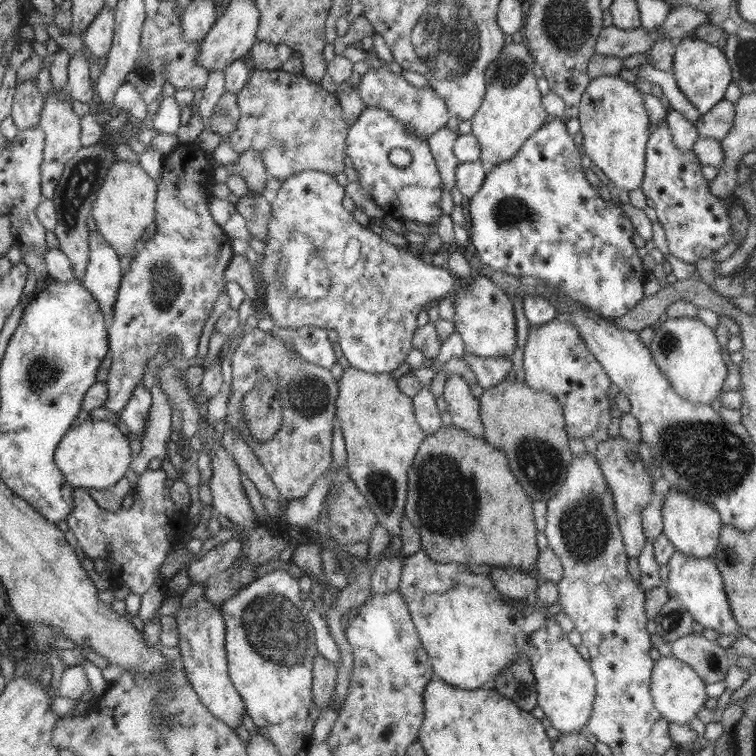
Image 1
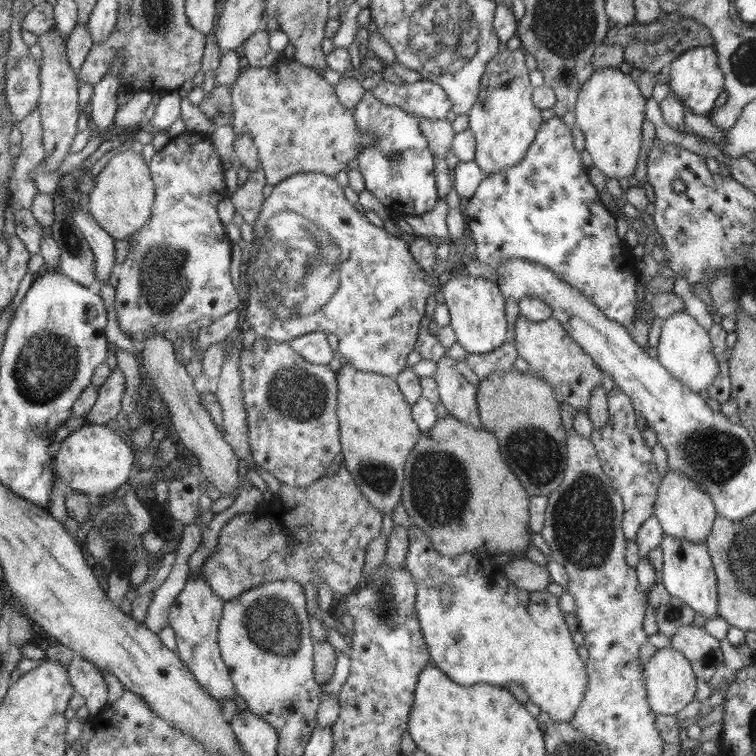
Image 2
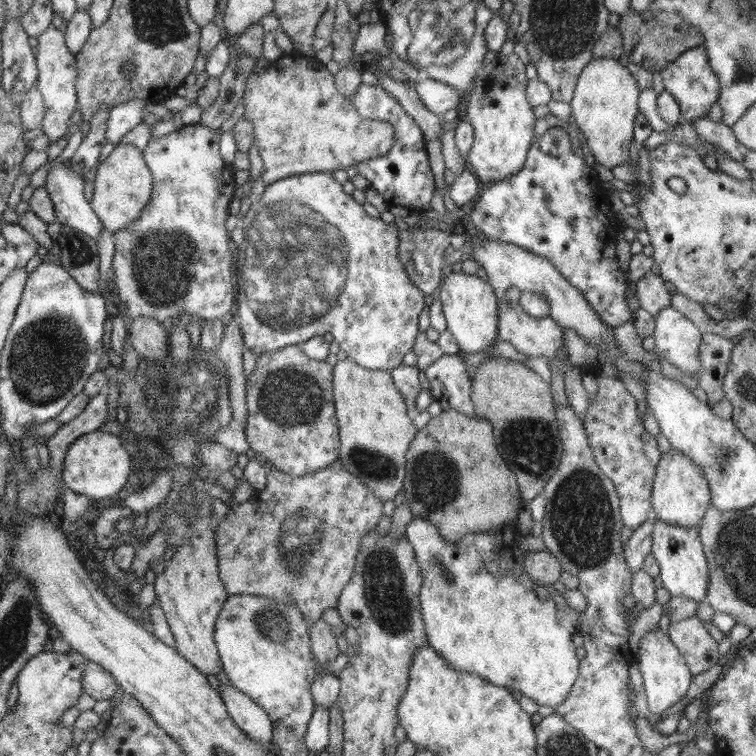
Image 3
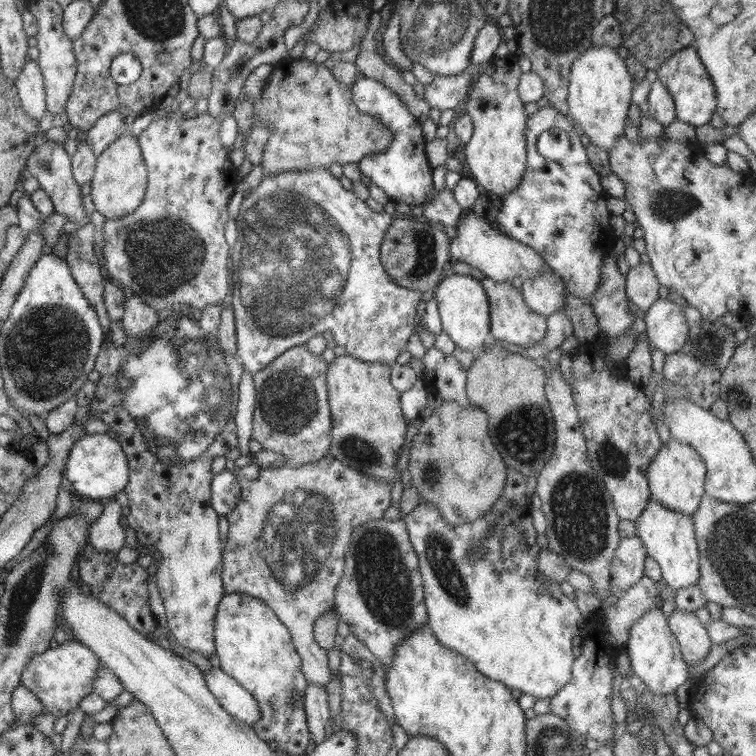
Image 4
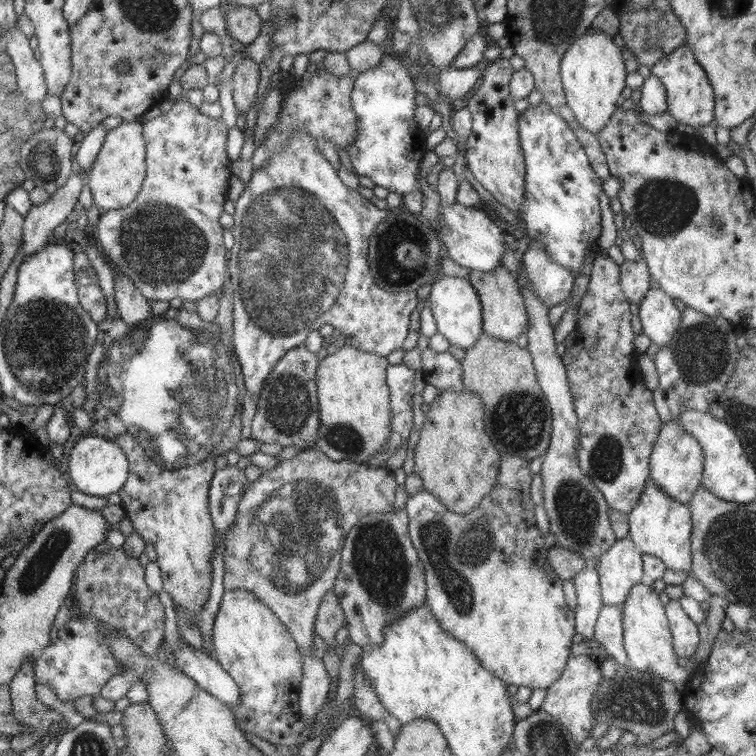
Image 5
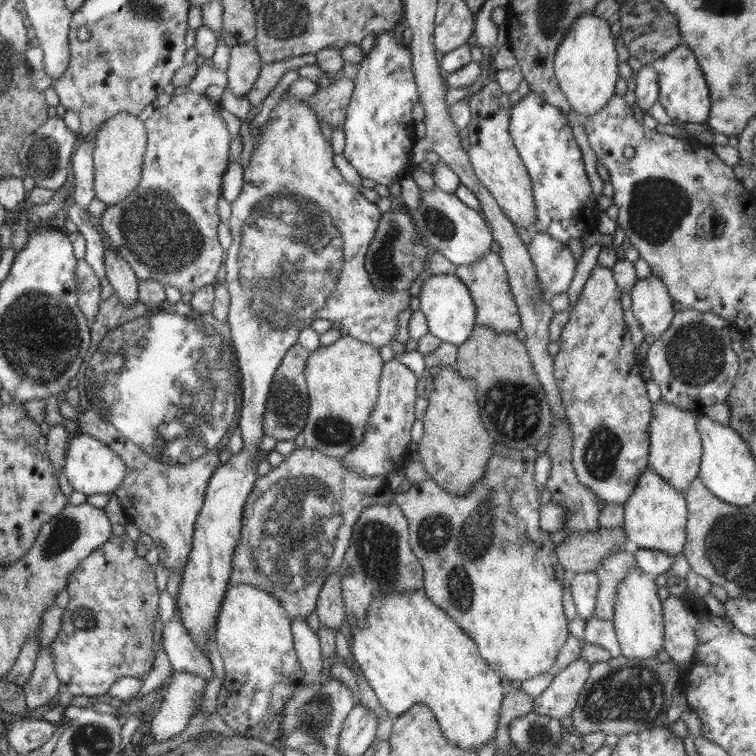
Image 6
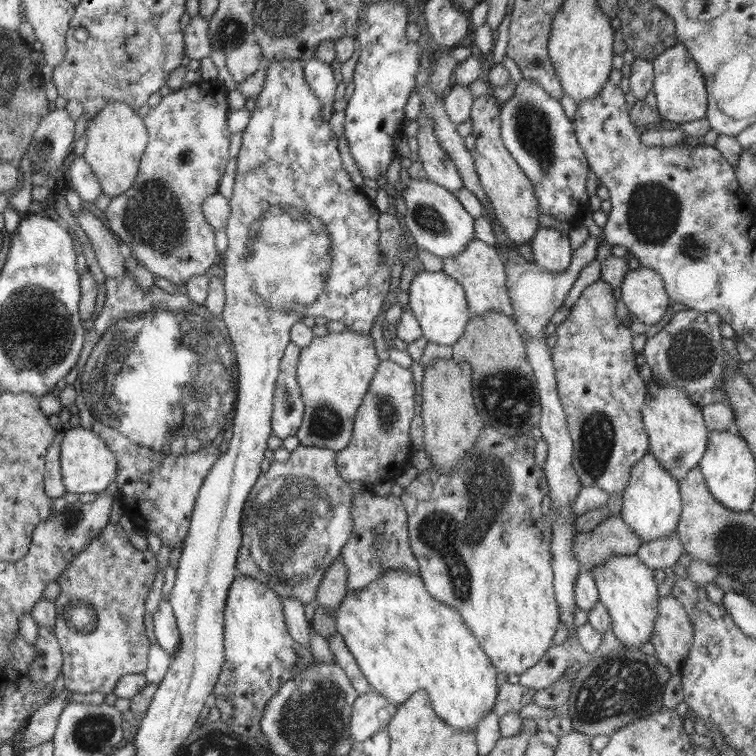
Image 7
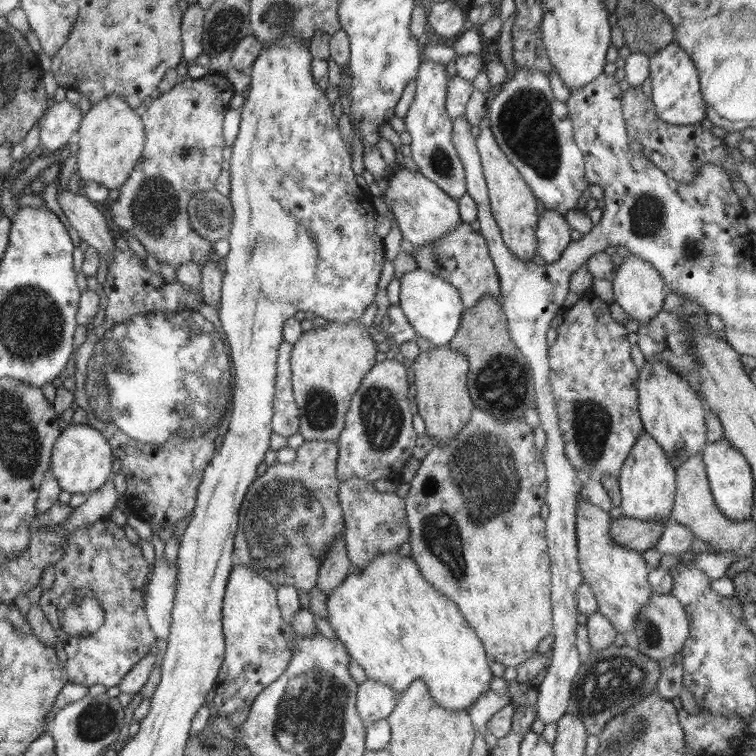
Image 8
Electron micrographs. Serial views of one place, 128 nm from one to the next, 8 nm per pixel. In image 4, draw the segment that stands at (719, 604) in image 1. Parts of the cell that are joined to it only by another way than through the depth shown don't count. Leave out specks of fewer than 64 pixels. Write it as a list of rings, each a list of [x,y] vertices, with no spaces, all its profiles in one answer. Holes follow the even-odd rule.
[[[650,498],[635,524],[635,535],[642,541],[647,556],[651,556],[660,565],[662,576],[670,588],[678,590],[697,584],[700,576],[699,552],[693,517],[667,509]]]

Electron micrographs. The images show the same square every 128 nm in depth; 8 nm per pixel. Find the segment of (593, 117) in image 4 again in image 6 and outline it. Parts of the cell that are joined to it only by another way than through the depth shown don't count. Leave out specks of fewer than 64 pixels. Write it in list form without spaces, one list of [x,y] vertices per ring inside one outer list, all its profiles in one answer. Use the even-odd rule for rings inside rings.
[[[593,13],[580,15],[556,48],[553,60],[556,80],[567,101],[582,118],[592,116],[605,108],[608,99],[616,92],[618,53],[610,25]]]

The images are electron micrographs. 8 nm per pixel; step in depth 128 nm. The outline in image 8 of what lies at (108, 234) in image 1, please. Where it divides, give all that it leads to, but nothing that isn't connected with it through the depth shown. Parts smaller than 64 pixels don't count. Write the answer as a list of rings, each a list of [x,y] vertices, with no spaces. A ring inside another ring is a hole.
[[[118,95],[106,96],[90,105],[77,132],[79,149],[76,158],[80,181],[94,181],[109,190],[124,186],[142,156],[145,145],[144,125],[135,109]]]

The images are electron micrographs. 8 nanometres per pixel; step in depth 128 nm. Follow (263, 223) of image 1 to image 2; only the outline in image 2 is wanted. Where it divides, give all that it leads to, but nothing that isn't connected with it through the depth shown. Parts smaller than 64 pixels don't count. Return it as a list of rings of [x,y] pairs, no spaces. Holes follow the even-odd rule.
[[[260,167],[255,174],[251,174],[249,180],[236,188],[236,192],[230,197],[235,210],[243,217],[246,224],[256,226],[264,206],[263,187],[266,186],[263,170]]]

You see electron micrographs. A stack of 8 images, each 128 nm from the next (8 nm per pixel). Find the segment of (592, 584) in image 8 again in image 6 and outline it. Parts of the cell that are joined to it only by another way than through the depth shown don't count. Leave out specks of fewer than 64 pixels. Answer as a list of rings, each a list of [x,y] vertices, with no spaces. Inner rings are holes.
[[[632,567],[617,586],[615,594],[613,623],[616,636],[623,656],[636,660],[656,660],[658,653],[664,650],[664,619],[662,600],[658,597],[657,585],[654,578],[640,568]]]

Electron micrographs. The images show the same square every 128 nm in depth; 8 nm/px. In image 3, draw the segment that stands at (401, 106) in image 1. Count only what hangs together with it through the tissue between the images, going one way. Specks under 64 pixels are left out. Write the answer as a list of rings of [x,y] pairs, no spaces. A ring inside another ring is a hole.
[[[429,77],[419,83],[416,81],[414,88],[421,103],[434,114],[442,116],[448,110],[457,108],[459,105],[459,92],[445,82]]]

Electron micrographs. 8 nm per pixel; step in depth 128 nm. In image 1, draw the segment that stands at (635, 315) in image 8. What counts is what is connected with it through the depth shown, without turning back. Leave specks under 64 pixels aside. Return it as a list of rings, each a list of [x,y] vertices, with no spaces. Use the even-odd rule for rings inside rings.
[[[669,318],[655,327],[649,349],[658,368],[681,397],[695,403],[708,404],[720,398],[727,368],[713,328],[697,318]]]

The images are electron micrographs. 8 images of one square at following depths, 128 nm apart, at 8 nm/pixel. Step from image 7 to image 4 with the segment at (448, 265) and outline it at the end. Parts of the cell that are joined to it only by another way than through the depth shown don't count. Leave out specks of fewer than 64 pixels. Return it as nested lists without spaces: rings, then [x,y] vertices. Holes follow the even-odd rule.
[[[484,277],[479,281],[486,291],[490,304],[490,338],[497,338],[504,345],[518,344],[518,346],[528,348],[545,337],[547,318],[532,312],[526,306],[522,293],[512,285],[510,280],[495,281]]]

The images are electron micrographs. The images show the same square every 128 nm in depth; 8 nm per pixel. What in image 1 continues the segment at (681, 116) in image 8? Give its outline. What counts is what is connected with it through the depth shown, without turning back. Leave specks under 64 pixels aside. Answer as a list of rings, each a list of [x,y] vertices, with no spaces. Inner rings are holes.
[[[689,35],[676,42],[672,73],[682,94],[701,115],[706,114],[716,104],[724,103],[726,88],[732,82],[730,65],[723,49]]]

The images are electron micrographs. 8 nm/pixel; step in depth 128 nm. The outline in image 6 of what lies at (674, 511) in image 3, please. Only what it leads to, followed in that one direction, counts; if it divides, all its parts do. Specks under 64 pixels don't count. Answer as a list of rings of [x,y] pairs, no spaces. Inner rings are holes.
[[[664,400],[652,405],[652,418],[649,422],[649,467],[682,494],[690,482],[699,476],[703,447],[698,417],[697,413],[666,404]]]

